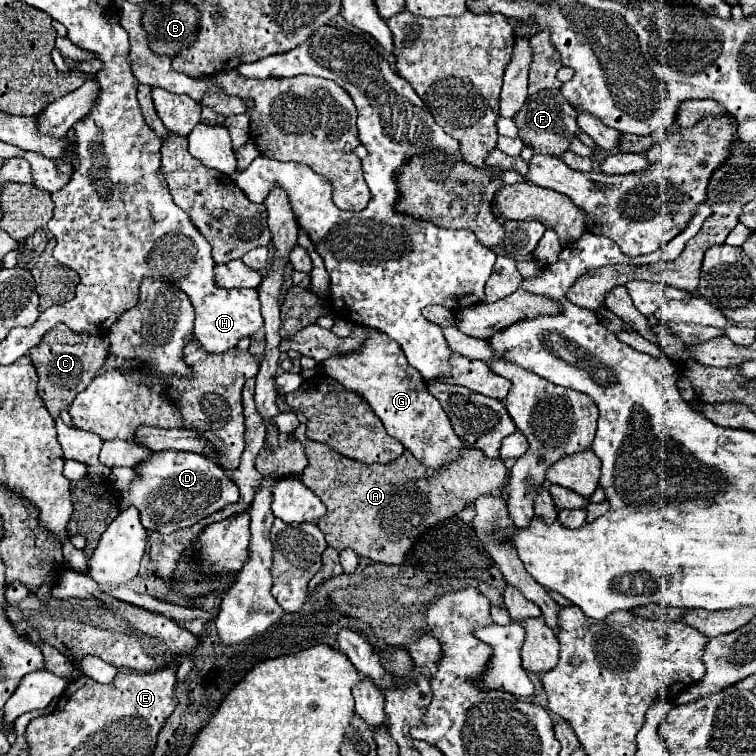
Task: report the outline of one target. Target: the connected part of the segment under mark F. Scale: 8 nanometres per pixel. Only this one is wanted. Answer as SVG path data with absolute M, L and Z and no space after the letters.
M543 89L535 97L527 97L521 111L515 115L515 123L521 129L521 139L539 149L539 153L563 155L569 141L577 135L577 111L561 97L559 89Z

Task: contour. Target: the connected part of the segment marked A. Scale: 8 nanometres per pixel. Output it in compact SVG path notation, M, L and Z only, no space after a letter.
M300 423L294 433L295 438L305 445L307 459L309 459L309 467L303 471L301 481L309 489L313 489L327 505L327 515L317 521L319 529L325 533L327 545L333 547L335 551L343 551L351 547L353 551L359 551L359 557L369 557L379 563L391 563L391 565L405 563L411 547L425 533L425 529L429 529L429 525L455 517L481 495L501 495L509 477L503 459L489 459L487 455L483 455L483 451L475 447L463 449L463 459L447 463L439 469L423 467L409 451L405 451L401 457L385 465L379 463L365 465L361 461L347 459L335 453L329 445L307 439L305 432L306 425Z

